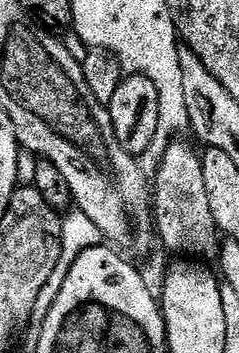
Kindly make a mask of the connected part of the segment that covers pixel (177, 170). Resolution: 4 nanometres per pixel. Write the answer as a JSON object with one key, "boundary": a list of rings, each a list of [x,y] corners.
{"boundary":[[[175,140],[171,143],[167,149],[163,153],[162,160],[158,162],[157,172],[153,174],[152,177],[152,220],[154,222],[154,228],[156,230],[156,237],[162,240],[162,245],[166,249],[171,249],[174,253],[182,253],[183,258],[186,259],[197,259],[202,263],[210,263],[219,256],[219,248],[220,248],[220,232],[217,227],[216,220],[213,219],[211,204],[209,203],[209,187],[207,185],[206,180],[204,179],[204,167],[202,166],[202,159],[199,153],[199,150],[194,150],[192,146],[185,145],[184,142]]]}

